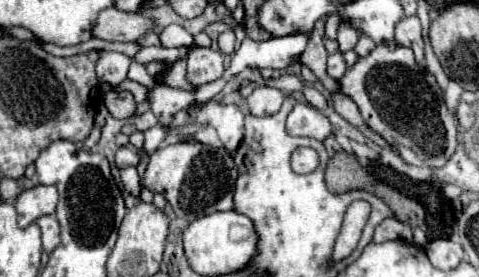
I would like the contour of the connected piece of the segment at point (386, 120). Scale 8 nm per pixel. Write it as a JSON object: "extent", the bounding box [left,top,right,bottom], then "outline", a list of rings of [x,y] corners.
{"extent":[337,43,457,169],"outline":[[[379,43],[367,57],[359,57],[357,63],[353,67],[349,67],[337,83],[339,83],[339,93],[347,95],[349,99],[353,99],[357,103],[367,127],[373,129],[375,133],[379,133],[395,151],[399,151],[401,159],[407,165],[439,169],[455,153],[455,149],[457,149],[455,117],[451,115],[451,111],[447,109],[447,105],[443,101],[443,93],[441,93],[439,85],[433,79],[429,81],[425,69],[419,69],[409,47],[397,45],[395,49],[391,49],[387,43]]]}

